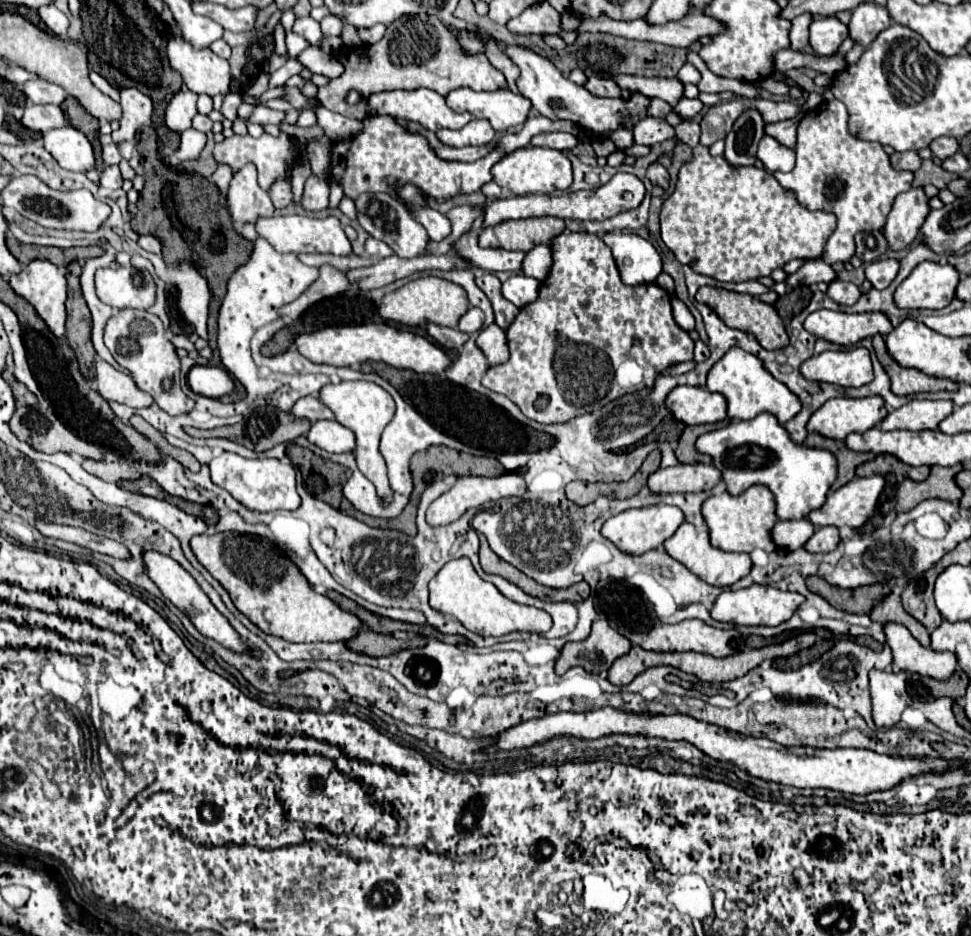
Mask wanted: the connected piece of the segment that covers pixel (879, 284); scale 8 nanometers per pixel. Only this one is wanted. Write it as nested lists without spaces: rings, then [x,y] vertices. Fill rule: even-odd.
[[[886,258],[886,260],[876,260],[872,264],[866,266],[866,278],[872,282],[874,288],[884,290],[898,274],[900,262],[894,258]]]

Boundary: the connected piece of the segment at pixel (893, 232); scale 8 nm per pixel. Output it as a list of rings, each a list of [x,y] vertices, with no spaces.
[[[912,188],[896,196],[896,202],[888,214],[884,234],[892,250],[902,250],[914,242],[930,212],[928,196],[922,188]]]

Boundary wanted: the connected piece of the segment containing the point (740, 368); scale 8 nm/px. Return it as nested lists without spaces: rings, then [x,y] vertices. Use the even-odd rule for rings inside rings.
[[[730,348],[722,360],[718,360],[710,374],[708,374],[708,390],[716,390],[722,396],[726,396],[728,400],[728,416],[732,420],[750,420],[762,412],[770,412],[774,414],[780,424],[786,424],[790,418],[794,418],[800,408],[802,402],[796,394],[792,394],[788,390],[786,384],[778,382],[762,364],[760,358],[756,358],[754,354],[744,352],[742,348]]]

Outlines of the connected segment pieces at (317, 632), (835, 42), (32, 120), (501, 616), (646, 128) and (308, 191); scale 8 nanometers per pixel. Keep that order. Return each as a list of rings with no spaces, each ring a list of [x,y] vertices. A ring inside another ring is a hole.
[[[224,532],[216,536],[194,536],[190,540],[194,554],[198,560],[208,568],[208,572],[230,592],[236,608],[246,614],[262,632],[280,636],[288,642],[348,642],[352,640],[358,630],[362,628],[362,622],[358,616],[354,616],[348,610],[342,610],[336,602],[332,602],[328,596],[322,596],[312,590],[300,568],[268,538],[252,536],[252,534],[238,534],[238,532]]]
[[[836,16],[816,18],[810,26],[810,44],[816,54],[834,54],[848,38],[848,26]]]
[[[28,104],[24,108],[24,116],[22,116],[20,122],[26,128],[36,130],[36,132],[48,132],[52,128],[62,128],[62,126],[68,124],[62,108],[54,106],[54,104],[42,104],[42,106]]]
[[[468,558],[446,562],[442,570],[430,580],[430,606],[434,610],[454,616],[468,630],[478,632],[480,636],[504,636],[514,630],[544,634],[552,626],[552,618],[548,612],[508,600],[492,582],[486,582],[476,574]]]
[[[646,116],[644,120],[638,120],[632,126],[632,134],[634,134],[634,142],[636,144],[644,144],[644,146],[652,146],[656,142],[668,140],[674,136],[674,128],[662,120],[662,118],[652,118]]]
[[[312,174],[304,184],[302,206],[306,210],[324,210],[324,208],[328,208],[328,182]]]

